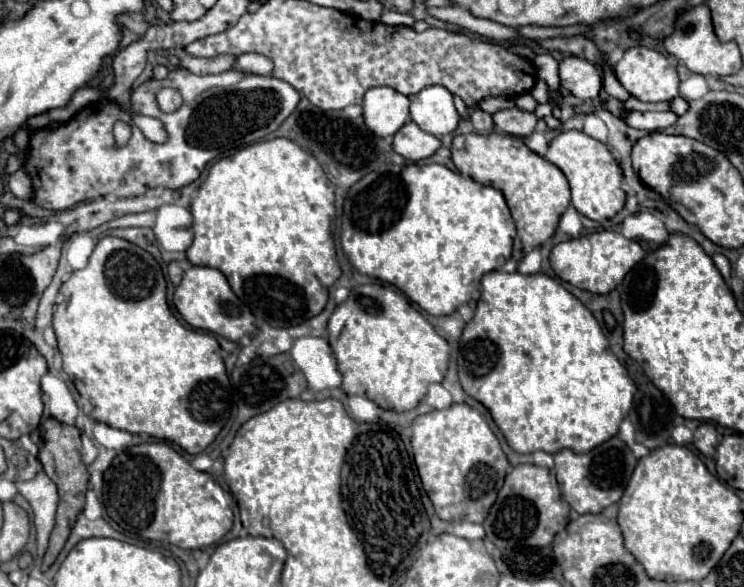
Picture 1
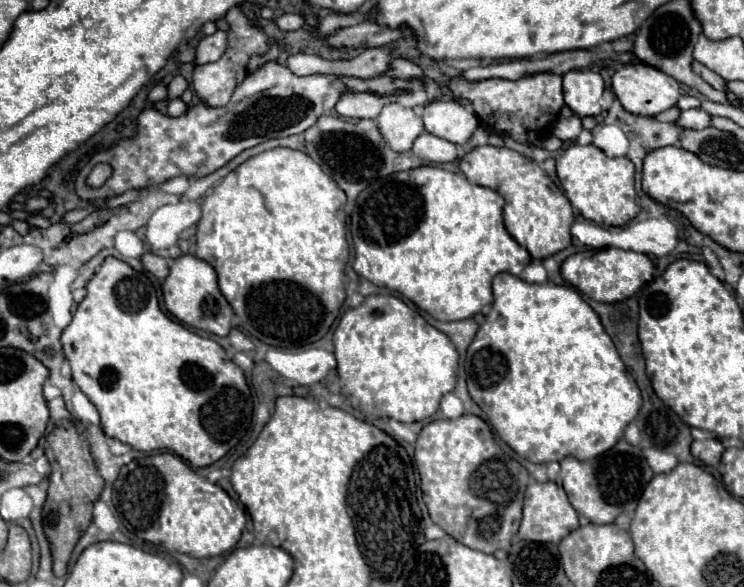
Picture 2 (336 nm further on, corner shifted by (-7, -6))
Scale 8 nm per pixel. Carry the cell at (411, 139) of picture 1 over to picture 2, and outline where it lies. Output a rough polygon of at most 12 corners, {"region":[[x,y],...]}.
{"region":[[422,132],[412,154],[442,164],[458,158],[456,144]]}

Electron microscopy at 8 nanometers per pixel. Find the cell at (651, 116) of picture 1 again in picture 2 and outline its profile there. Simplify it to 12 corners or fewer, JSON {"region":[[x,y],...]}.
{"region":[[702,108],[684,110],[678,118],[682,128],[704,130],[710,114]]}

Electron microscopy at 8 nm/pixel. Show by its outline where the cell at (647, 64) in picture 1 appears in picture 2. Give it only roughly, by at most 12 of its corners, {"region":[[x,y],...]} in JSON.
{"region":[[648,64],[620,66],[612,90],[636,116],[656,116],[680,84]]}

